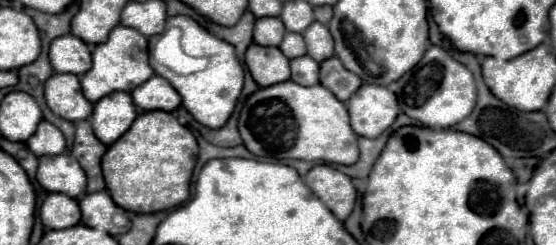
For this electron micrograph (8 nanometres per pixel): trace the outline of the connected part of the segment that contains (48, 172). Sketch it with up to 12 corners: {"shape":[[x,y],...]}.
{"shape":[[69,154],[41,156],[37,182],[77,198],[85,172]]}

